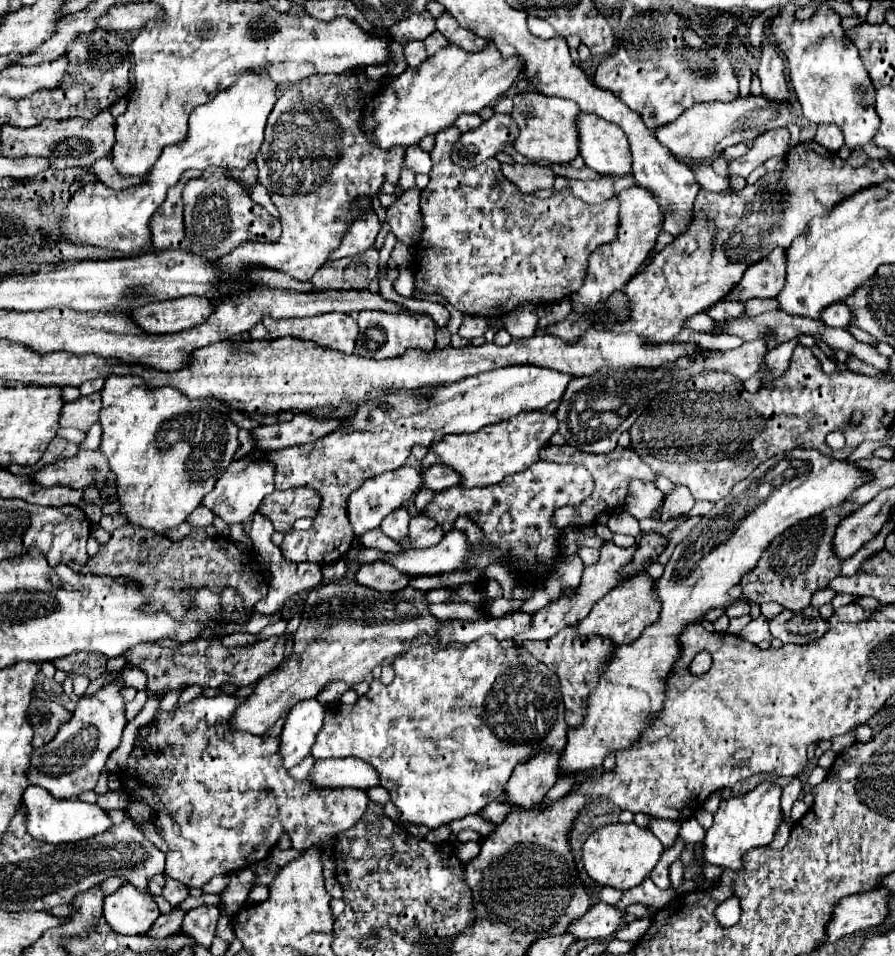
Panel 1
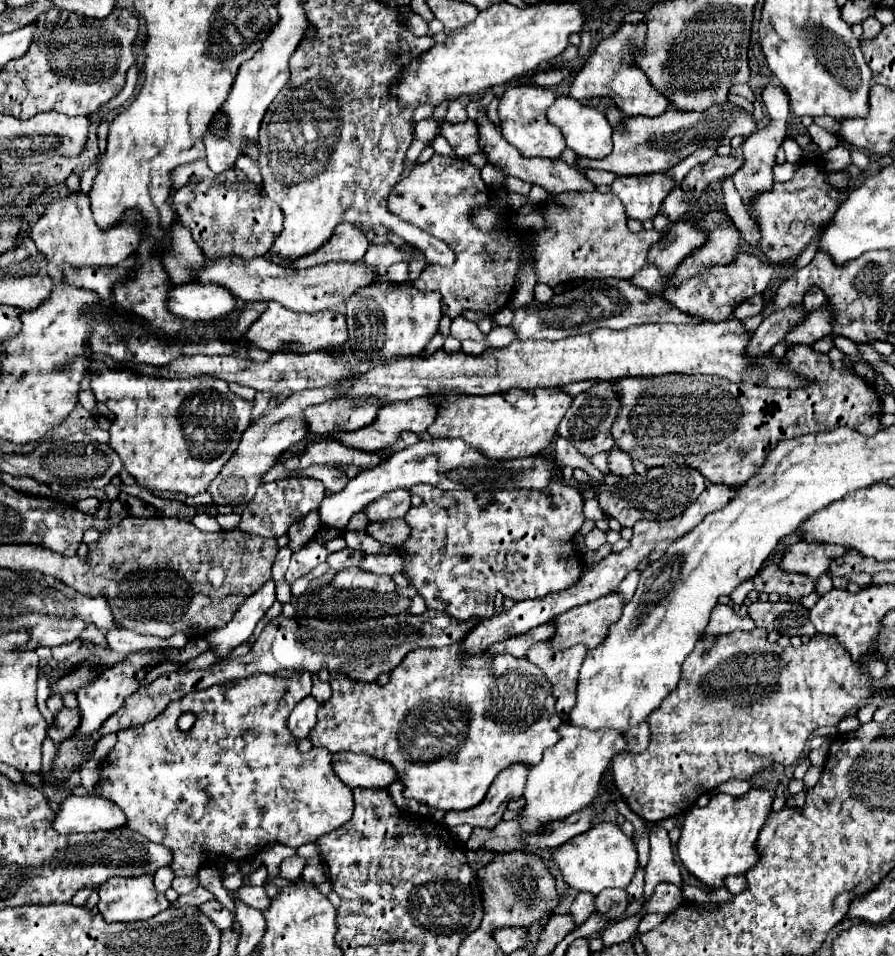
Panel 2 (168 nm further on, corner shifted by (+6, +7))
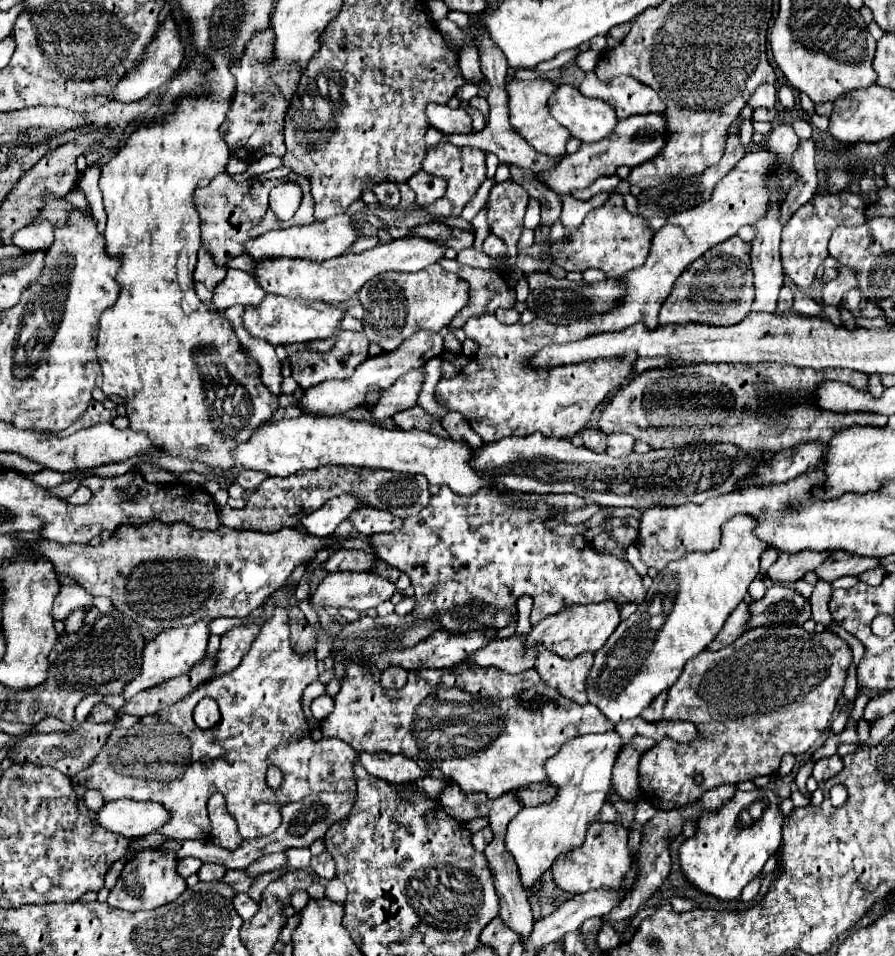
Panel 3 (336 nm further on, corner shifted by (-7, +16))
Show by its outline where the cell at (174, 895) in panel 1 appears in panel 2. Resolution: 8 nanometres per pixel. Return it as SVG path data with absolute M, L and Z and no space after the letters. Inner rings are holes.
M176 877L172 881L172 889L178 893L178 895L186 895L190 891L194 891L198 887L198 877Z

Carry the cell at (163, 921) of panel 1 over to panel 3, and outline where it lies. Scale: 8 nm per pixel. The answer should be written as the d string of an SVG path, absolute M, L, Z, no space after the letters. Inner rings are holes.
M229 870L225 876L223 876L223 882L231 884L237 892L249 892L251 886L253 886L253 876L247 872L247 870Z

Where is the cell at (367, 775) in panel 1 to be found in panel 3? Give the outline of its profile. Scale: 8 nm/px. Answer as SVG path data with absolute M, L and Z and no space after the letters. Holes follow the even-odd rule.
M363 752L363 754L359 754L359 760L369 774L373 774L375 778L381 778L389 784L407 784L407 782L415 782L415 780L427 776L427 770L421 770L415 760L401 756L401 754L387 754L387 752L367 754L367 752Z

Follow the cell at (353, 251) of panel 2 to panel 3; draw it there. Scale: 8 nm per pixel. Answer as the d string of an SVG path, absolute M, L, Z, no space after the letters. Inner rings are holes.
M347 214L333 216L323 222L315 222L309 226L291 226L285 230L273 230L265 232L263 236L257 236L245 244L245 254L249 254L253 260L273 260L273 258L305 258L305 260L329 260L343 254L355 240L359 238L359 232L351 226L351 220Z

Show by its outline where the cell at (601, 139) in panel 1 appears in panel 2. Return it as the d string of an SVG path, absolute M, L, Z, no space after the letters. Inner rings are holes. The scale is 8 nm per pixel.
M562 95L554 101L552 109L548 109L548 121L556 127L560 127L568 147L580 155L580 157L588 157L588 159L596 159L596 157L606 157L608 153L612 153L612 125L608 123L608 119L594 107L586 107L586 105L578 105L578 101Z

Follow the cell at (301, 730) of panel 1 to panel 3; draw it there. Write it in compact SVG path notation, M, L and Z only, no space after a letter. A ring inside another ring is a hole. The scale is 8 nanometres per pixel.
M327 694L315 698L315 700L311 702L311 712L313 712L313 718L315 718L317 722L325 720L325 718L333 712L333 698L327 696Z

